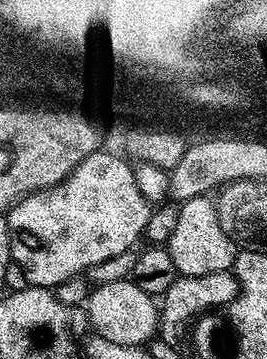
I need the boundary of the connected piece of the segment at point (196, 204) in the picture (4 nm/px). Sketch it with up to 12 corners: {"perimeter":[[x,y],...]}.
{"perimeter":[[211,196],[183,202],[166,248],[179,276],[229,272]]}

